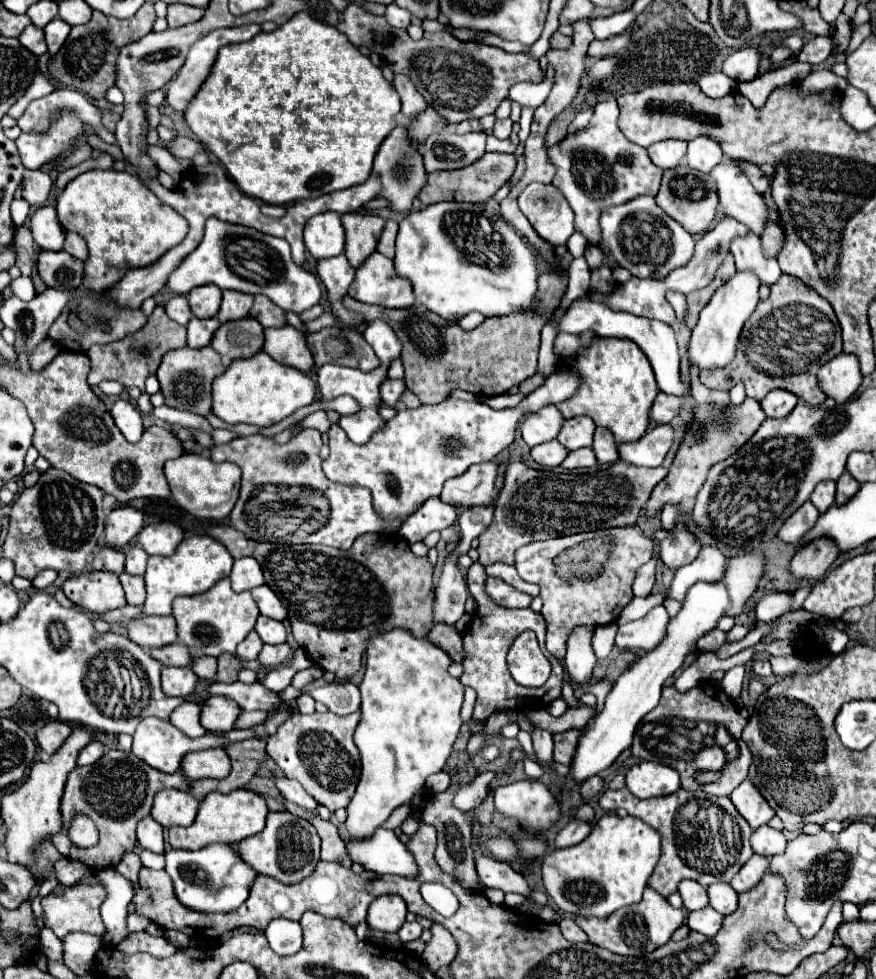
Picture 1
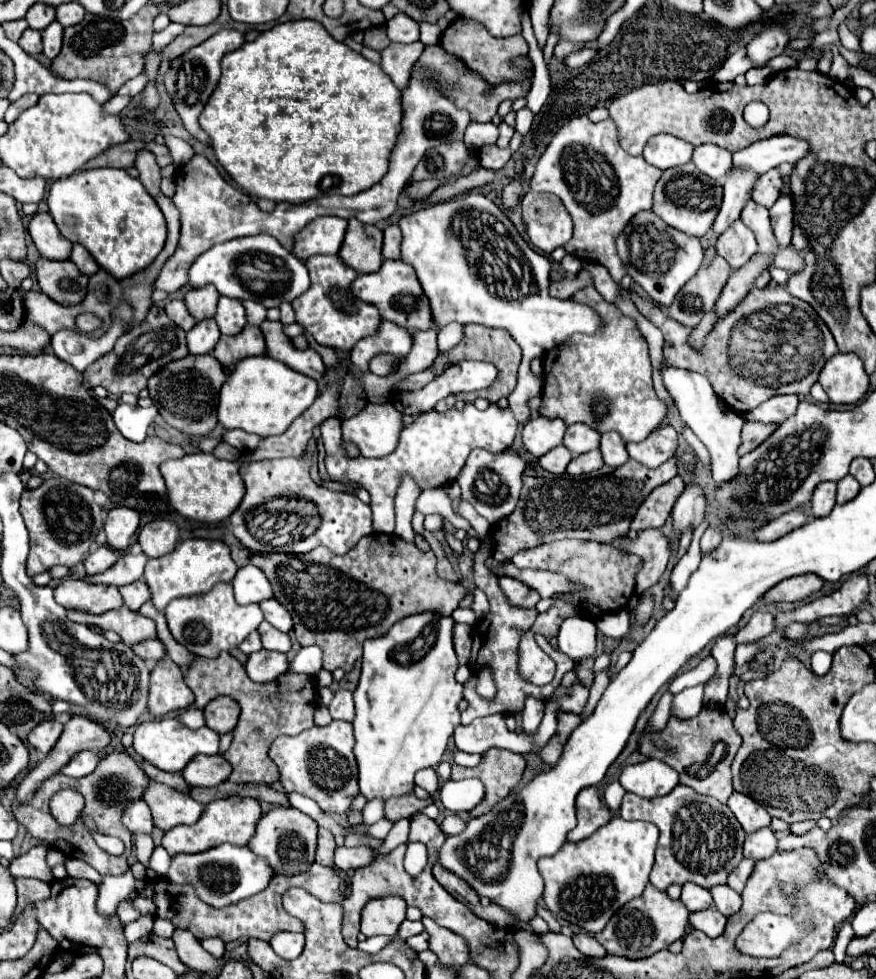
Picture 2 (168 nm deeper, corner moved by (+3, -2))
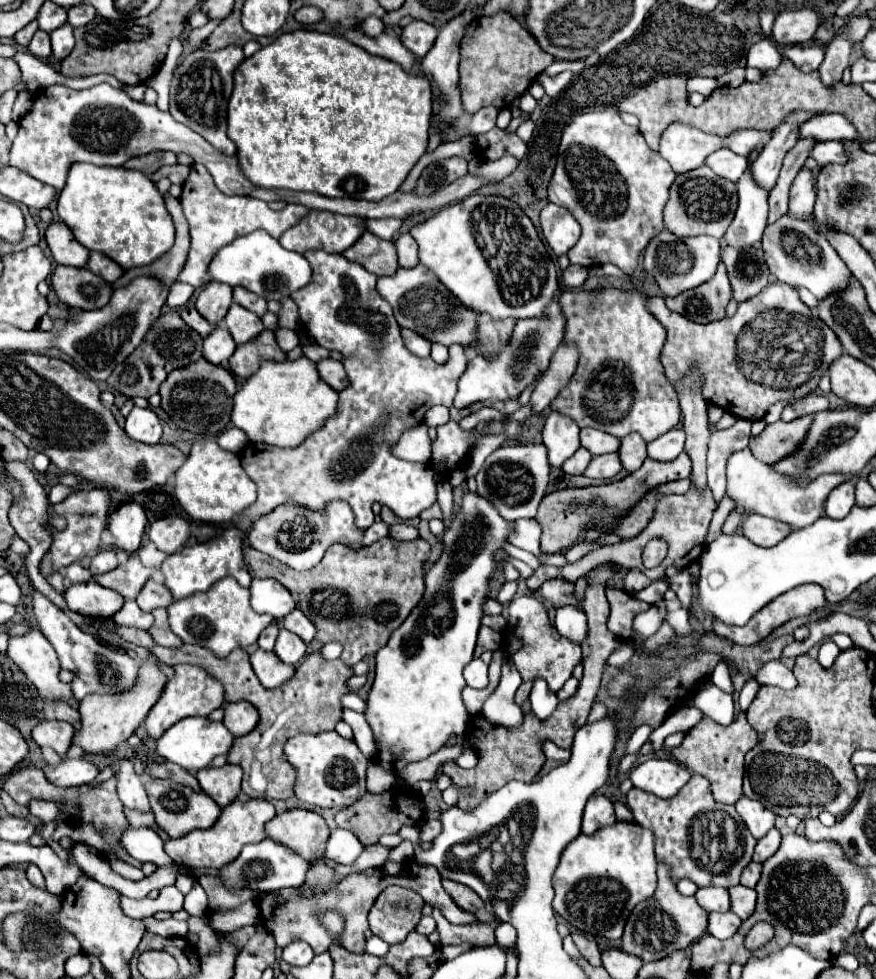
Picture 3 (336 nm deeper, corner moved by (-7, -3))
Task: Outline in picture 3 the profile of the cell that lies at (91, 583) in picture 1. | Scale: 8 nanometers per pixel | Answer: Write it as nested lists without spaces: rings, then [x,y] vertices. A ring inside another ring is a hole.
[[[93,580],[67,588],[65,600],[71,612],[79,612],[91,618],[111,618],[125,604],[123,596],[115,594],[111,588],[99,586]]]

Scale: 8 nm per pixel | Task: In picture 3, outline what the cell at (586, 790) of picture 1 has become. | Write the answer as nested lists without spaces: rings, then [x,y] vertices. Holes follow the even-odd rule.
[[[593,794],[587,800],[585,812],[583,812],[583,826],[581,832],[591,836],[593,832],[597,832],[603,826],[611,826],[617,822],[615,810],[613,810],[613,802],[607,796],[601,794]]]

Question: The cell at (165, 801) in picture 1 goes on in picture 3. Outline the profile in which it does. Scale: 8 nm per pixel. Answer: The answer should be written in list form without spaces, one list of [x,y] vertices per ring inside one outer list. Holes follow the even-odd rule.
[[[147,778],[147,780],[143,780],[143,784],[145,784],[145,790],[149,794],[157,824],[171,838],[185,836],[187,832],[191,832],[195,828],[211,828],[221,814],[221,808],[219,808],[219,804],[213,802],[213,798],[209,798],[203,792],[197,794],[189,786],[181,786],[181,784],[175,784],[171,780],[159,780],[159,778]]]

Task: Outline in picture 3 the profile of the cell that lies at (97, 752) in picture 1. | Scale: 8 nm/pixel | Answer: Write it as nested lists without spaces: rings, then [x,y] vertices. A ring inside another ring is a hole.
[[[77,758],[77,760],[63,760],[57,768],[43,768],[47,778],[61,788],[69,788],[69,786],[81,786],[81,784],[89,784],[97,778],[99,768],[89,760],[89,758]]]

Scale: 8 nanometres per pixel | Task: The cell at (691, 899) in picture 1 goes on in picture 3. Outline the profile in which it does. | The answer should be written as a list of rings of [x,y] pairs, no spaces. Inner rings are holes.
[[[699,888],[695,892],[699,906],[707,912],[727,912],[729,910],[729,894],[725,888]]]

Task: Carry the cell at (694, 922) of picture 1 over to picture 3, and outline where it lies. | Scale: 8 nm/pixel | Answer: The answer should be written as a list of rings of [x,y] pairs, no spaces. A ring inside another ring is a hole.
[[[711,912],[707,932],[711,936],[719,938],[719,940],[727,940],[737,932],[739,924],[741,924],[741,920],[733,912],[723,912],[723,914],[721,912]]]

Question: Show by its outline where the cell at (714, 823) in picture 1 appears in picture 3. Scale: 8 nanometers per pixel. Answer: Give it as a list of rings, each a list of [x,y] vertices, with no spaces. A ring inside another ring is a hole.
[[[693,776],[673,798],[657,798],[639,788],[631,788],[627,794],[627,806],[633,812],[633,820],[655,832],[655,852],[661,864],[669,866],[673,882],[683,878],[703,886],[731,888],[739,884],[743,868],[751,862],[755,838],[739,818],[735,806],[715,802],[709,782],[701,776]]]

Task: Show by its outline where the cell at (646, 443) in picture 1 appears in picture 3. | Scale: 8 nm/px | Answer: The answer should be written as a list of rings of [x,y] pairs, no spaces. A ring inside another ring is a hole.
[[[673,428],[659,436],[657,440],[647,444],[647,456],[651,460],[661,460],[661,462],[671,462],[683,452],[685,444],[685,434],[681,428]]]

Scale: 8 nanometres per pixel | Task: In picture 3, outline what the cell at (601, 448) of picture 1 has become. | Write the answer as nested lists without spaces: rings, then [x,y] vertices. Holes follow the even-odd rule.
[[[629,434],[621,440],[621,448],[619,448],[619,458],[621,458],[621,464],[627,472],[635,472],[643,460],[647,458],[647,452],[645,452],[645,442],[639,434]]]

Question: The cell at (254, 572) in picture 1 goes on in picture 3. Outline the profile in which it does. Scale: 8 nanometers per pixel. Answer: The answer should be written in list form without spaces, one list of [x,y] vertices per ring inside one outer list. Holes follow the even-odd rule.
[[[255,578],[251,582],[251,606],[261,614],[271,614],[277,620],[295,608],[291,594],[275,578]]]

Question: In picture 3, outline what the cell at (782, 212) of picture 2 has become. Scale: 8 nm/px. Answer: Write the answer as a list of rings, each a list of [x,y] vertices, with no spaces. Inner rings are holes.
[[[801,168],[795,182],[791,184],[789,216],[797,220],[809,220],[813,214],[813,204],[815,204],[815,188],[811,172],[807,168]]]

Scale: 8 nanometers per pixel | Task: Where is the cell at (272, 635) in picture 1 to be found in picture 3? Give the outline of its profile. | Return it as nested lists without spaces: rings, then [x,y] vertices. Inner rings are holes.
[[[281,628],[279,630],[279,636],[277,636],[277,642],[275,642],[275,654],[285,662],[285,664],[299,664],[305,656],[305,642],[297,636],[297,634],[291,634],[289,630]]]

